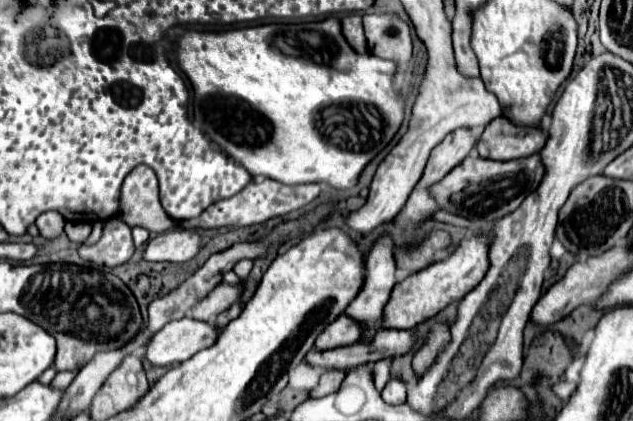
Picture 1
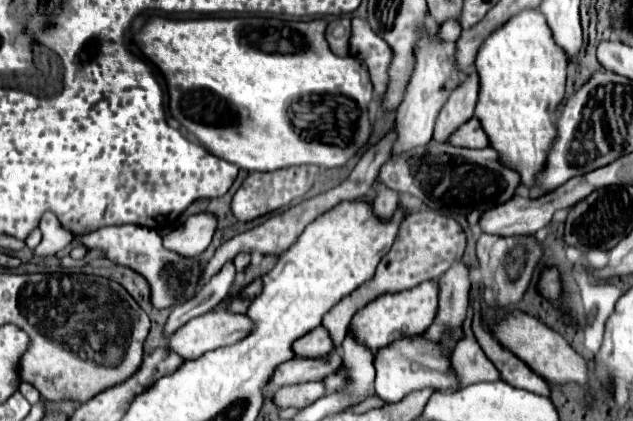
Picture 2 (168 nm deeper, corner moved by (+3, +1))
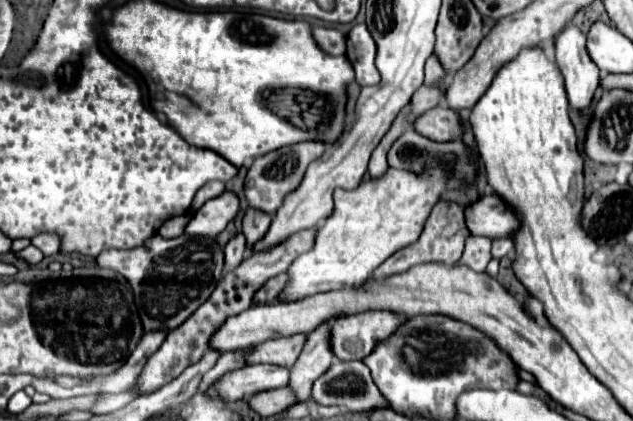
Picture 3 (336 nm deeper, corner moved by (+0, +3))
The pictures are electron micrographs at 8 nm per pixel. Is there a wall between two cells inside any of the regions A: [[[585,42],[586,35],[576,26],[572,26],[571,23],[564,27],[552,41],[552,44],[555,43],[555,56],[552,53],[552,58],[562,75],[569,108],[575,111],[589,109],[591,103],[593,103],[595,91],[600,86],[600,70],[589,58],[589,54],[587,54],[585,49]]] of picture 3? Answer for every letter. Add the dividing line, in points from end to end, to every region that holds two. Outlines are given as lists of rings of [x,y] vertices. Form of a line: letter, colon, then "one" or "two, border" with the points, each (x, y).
A: one

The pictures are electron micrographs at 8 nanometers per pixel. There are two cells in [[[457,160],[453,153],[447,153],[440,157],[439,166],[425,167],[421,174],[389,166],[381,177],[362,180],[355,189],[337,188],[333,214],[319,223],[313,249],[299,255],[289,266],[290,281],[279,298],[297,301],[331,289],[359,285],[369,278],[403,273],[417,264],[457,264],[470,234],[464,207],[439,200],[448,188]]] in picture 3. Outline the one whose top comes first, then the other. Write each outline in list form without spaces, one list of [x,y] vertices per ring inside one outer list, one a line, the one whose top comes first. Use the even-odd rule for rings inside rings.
[[[453,153],[440,157],[439,166],[425,167],[421,174],[389,166],[381,177],[363,181],[355,189],[337,188],[334,211],[319,223],[312,250],[299,255],[289,266],[290,281],[279,298],[286,302],[302,297],[359,285],[398,249],[415,243],[425,222],[448,188],[458,158]]]
[[[438,201],[433,206],[417,241],[393,253],[392,257],[389,257],[384,264],[380,265],[376,271],[373,271],[372,278],[390,277],[396,273],[403,273],[406,269],[412,268],[413,265],[428,262],[441,262],[447,265],[455,265],[461,260],[464,243],[468,239],[469,234],[470,231],[467,229],[465,221],[464,207],[461,207],[453,201]]]

